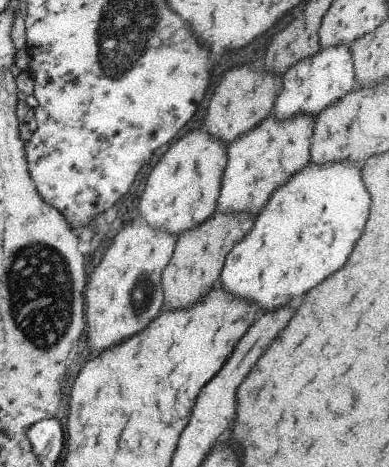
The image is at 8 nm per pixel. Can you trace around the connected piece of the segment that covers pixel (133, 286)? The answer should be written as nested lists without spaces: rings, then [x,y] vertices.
[[[130,220],[117,232],[110,233],[112,242],[103,253],[97,266],[93,268],[84,286],[84,331],[89,352],[103,352],[123,342],[125,338],[141,332],[163,308],[163,290],[161,290],[161,272],[171,258],[176,237],[161,230],[153,230],[147,222]]]

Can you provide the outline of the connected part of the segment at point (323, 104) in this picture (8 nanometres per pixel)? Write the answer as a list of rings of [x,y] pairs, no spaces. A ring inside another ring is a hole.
[[[345,44],[319,48],[313,56],[301,58],[297,64],[293,64],[282,75],[280,93],[274,100],[271,112],[277,120],[287,120],[297,114],[309,114],[315,116],[341,96],[345,96],[349,90],[357,86],[353,74],[353,58],[351,50]]]

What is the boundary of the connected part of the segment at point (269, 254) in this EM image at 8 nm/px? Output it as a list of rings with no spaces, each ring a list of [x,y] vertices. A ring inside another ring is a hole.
[[[347,160],[327,164],[307,162],[307,166],[269,194],[267,204],[254,217],[251,230],[225,255],[217,285],[233,298],[249,300],[259,306],[260,313],[277,310],[291,298],[303,296],[309,288],[331,276],[347,262],[347,256],[363,230],[367,210],[369,196],[365,194],[359,172]]]

